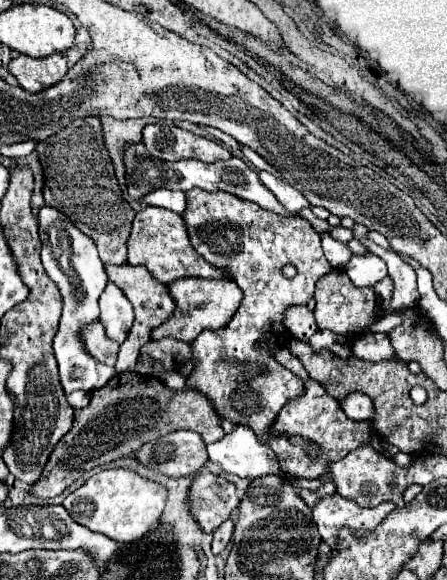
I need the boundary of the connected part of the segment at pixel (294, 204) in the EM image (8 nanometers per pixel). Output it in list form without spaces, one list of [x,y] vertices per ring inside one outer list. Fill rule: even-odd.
[[[259,171],[259,179],[261,183],[277,197],[277,201],[287,209],[287,211],[299,211],[301,207],[309,207],[307,199],[297,193],[297,189],[293,189],[289,183],[283,183],[279,179],[275,179],[271,173],[267,171]]]

